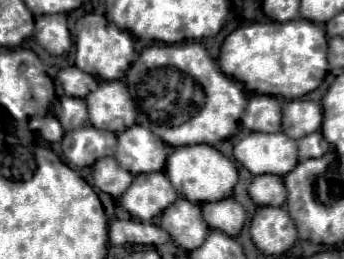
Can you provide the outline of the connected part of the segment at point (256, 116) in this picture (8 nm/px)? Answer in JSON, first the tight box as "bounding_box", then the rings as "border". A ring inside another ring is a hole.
{"bounding_box":[241,95,281,131],"border":[[[253,95],[241,119],[249,131],[279,131],[281,103],[271,95]]]}

